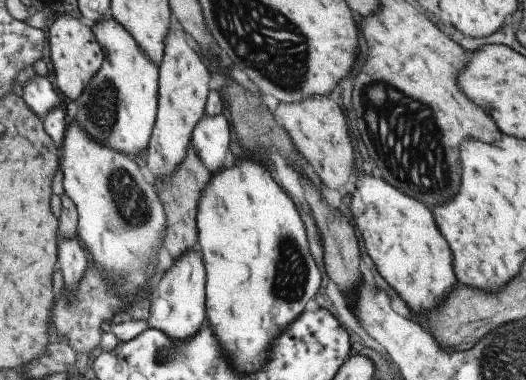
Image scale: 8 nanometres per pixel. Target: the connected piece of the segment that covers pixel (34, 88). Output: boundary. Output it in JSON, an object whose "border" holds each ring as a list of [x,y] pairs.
{"border":[[[36,74],[22,87],[23,95],[21,97],[40,118],[48,114],[53,108],[60,107],[58,94],[52,88],[47,77]]]}

